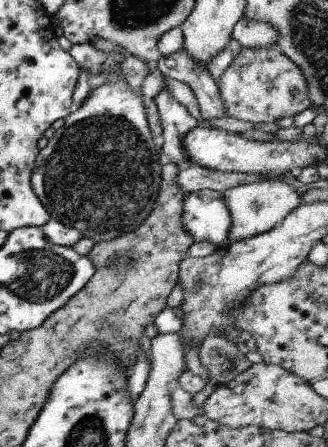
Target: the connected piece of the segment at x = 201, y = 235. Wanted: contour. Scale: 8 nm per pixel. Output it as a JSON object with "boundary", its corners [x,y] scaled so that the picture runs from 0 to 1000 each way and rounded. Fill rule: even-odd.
{"boundary":[[[598,427],[570,432],[558,441],[558,472],[552,472],[552,499],[558,512],[582,526],[585,544],[613,544],[613,539],[637,539],[649,544],[649,553],[668,553],[692,537],[698,508],[704,508],[704,490],[698,490],[698,472],[680,454],[680,436],[668,427]]]}

